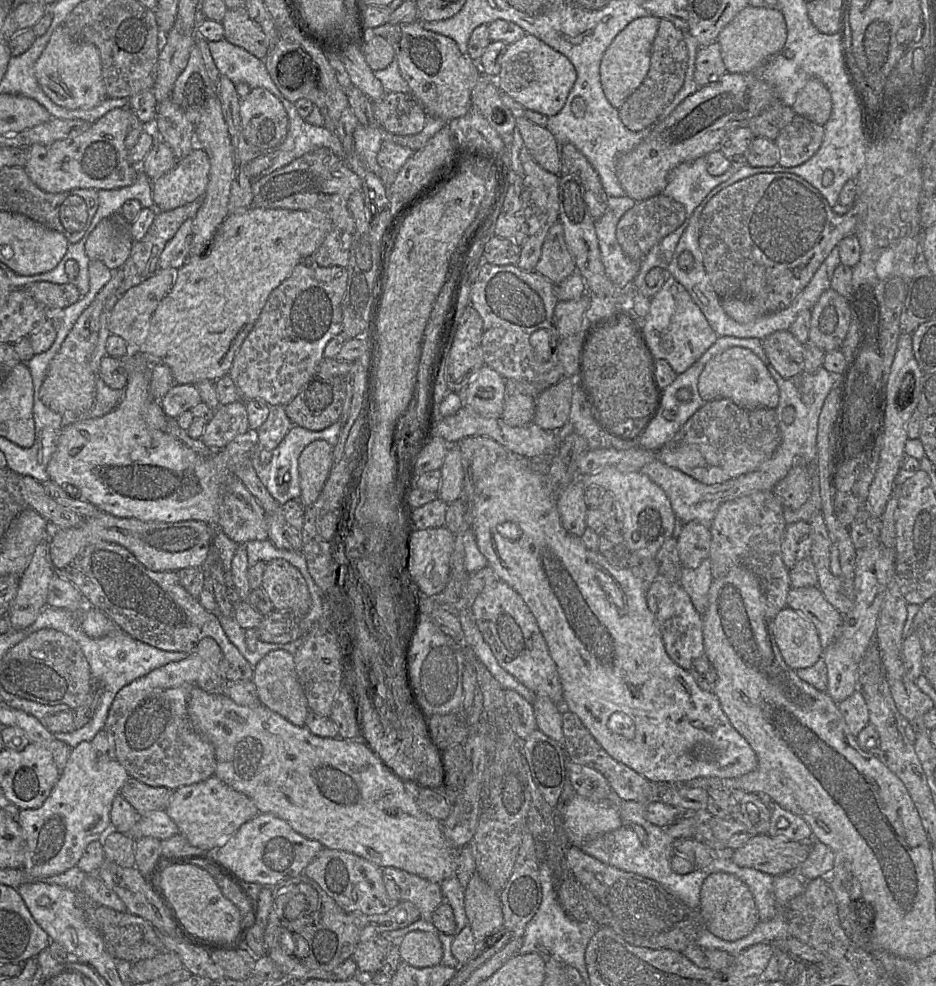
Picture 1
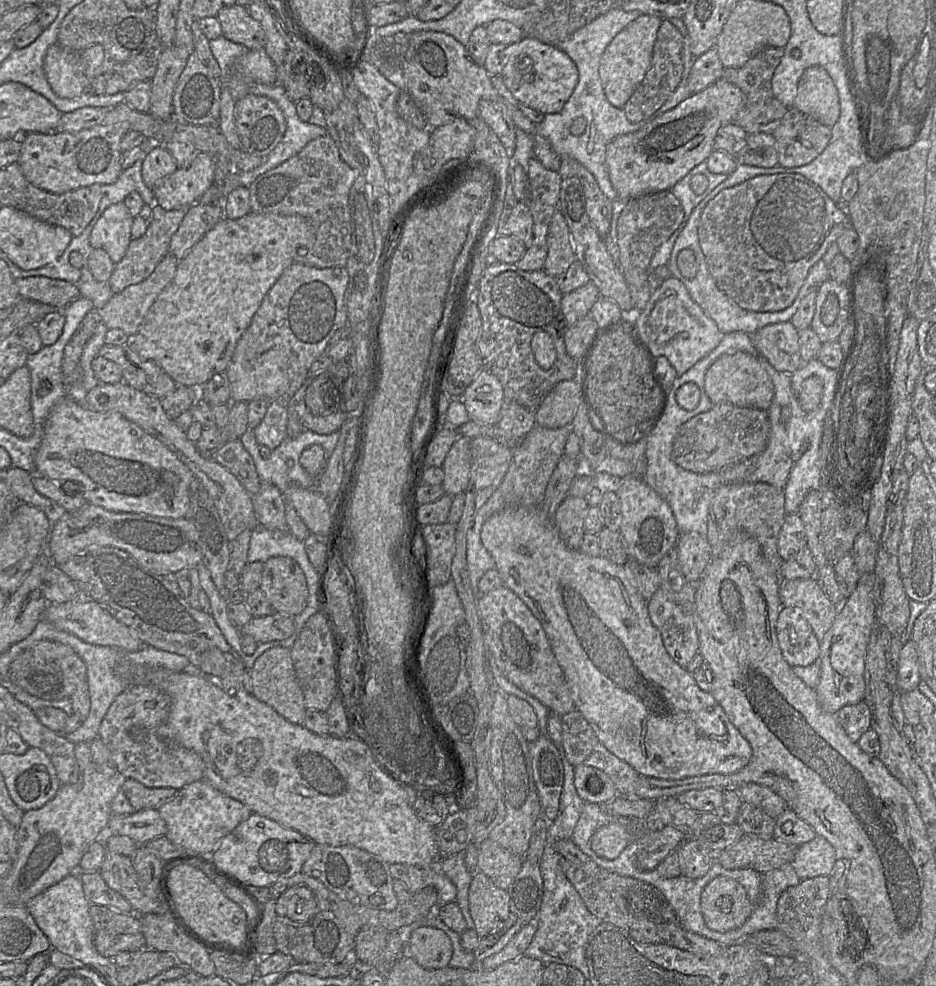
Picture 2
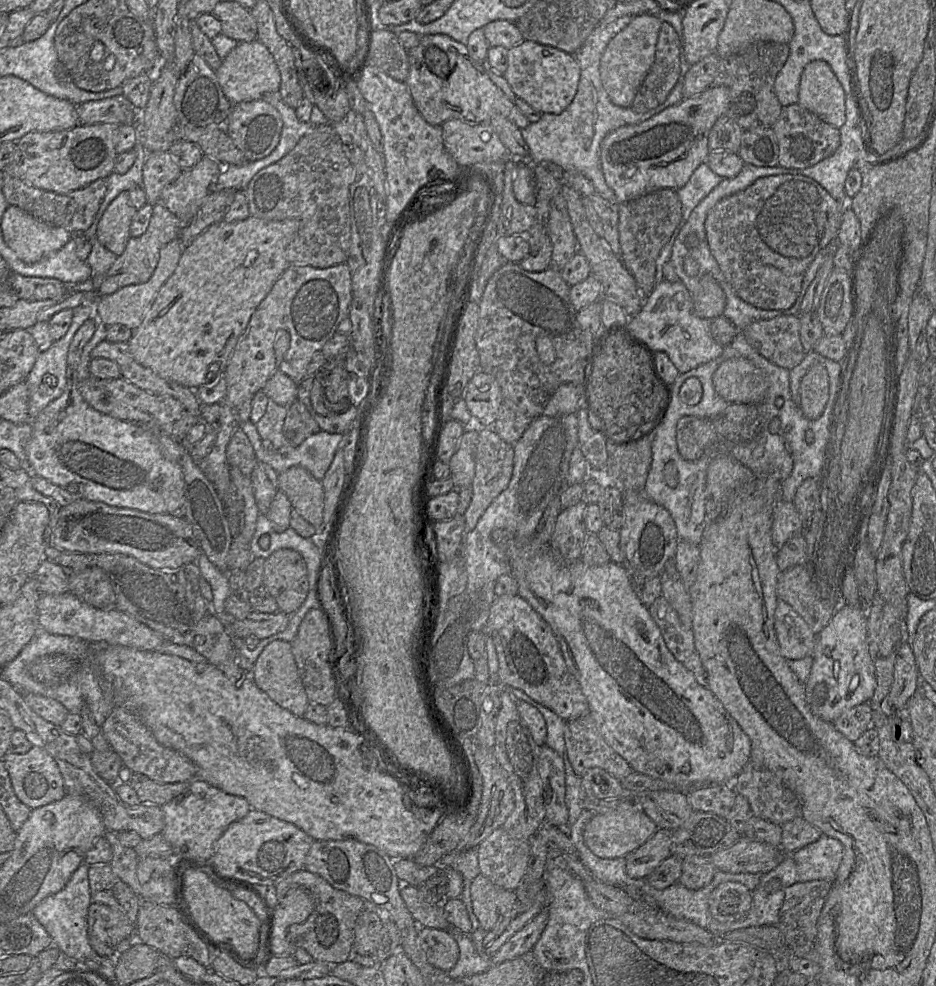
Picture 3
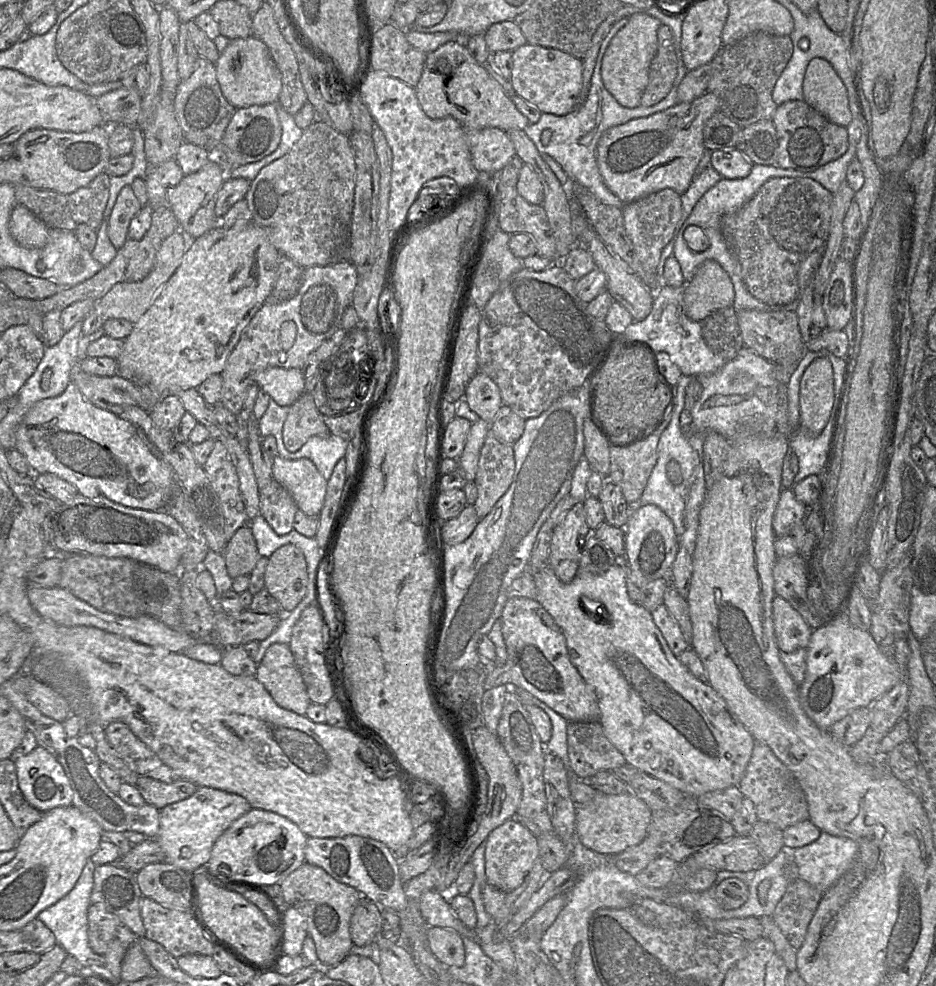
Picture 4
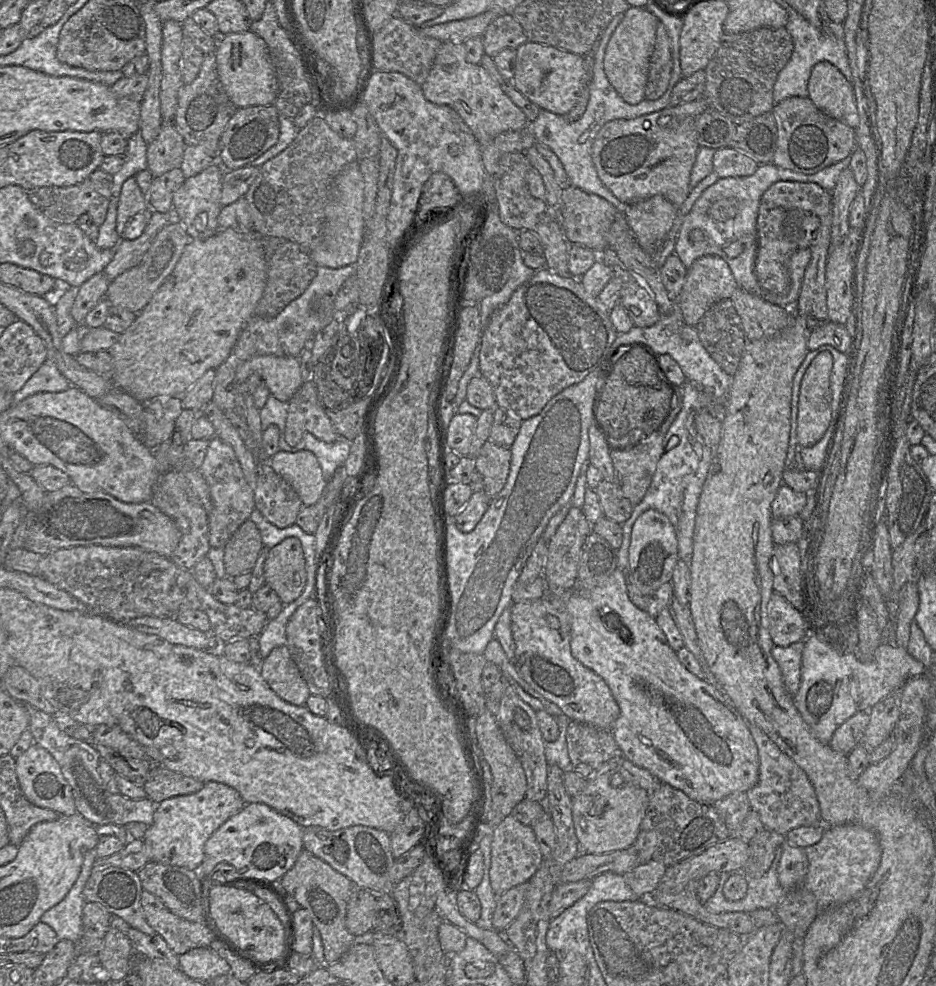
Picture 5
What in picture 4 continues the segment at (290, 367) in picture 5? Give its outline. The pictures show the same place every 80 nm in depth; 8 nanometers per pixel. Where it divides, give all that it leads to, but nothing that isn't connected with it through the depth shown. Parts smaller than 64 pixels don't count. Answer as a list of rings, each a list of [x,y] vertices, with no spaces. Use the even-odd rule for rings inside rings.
[[[267,368],[256,372],[253,382],[280,406],[291,407],[306,392],[306,379],[296,368]]]

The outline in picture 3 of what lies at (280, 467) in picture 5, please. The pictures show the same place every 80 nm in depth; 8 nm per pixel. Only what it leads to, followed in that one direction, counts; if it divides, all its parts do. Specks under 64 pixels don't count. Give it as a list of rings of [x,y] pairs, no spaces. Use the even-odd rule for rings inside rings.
[[[293,466],[278,475],[279,490],[288,497],[299,515],[314,527],[323,523],[324,491],[321,481],[317,480],[306,468]]]

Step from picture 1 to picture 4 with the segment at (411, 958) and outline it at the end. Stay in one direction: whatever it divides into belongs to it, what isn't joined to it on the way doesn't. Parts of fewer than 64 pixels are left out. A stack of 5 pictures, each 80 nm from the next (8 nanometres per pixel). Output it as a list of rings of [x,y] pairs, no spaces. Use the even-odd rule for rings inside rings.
[[[427,926],[426,941],[429,950],[443,965],[462,966],[465,961],[465,949],[462,936],[448,928]]]

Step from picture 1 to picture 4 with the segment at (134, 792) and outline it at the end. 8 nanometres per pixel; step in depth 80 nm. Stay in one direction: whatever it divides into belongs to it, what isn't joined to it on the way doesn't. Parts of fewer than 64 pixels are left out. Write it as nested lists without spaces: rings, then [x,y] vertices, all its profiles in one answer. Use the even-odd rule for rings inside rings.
[[[143,775],[138,777],[135,786],[145,803],[158,809],[189,797],[198,788],[197,785],[186,779],[179,778],[171,783],[165,783]]]

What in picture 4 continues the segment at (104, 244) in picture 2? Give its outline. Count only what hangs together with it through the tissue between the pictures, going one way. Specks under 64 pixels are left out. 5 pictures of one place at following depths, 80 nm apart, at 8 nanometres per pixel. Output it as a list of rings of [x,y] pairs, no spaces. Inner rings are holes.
[[[131,185],[124,186],[118,194],[107,228],[108,237],[117,250],[128,239],[130,221],[139,213],[141,208],[142,205],[135,196]]]

